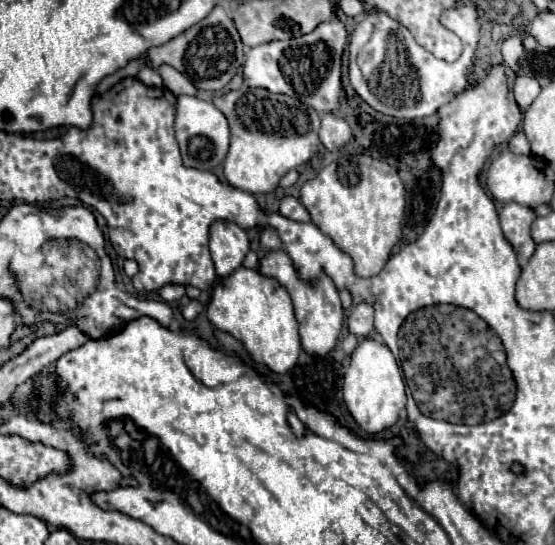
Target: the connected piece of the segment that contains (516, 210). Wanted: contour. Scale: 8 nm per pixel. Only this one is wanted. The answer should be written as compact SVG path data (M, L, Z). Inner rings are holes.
M505 203L499 217L507 241L513 245L519 259L527 261L537 247L531 237L531 223L533 219L537 219L535 209L521 207L519 203Z

